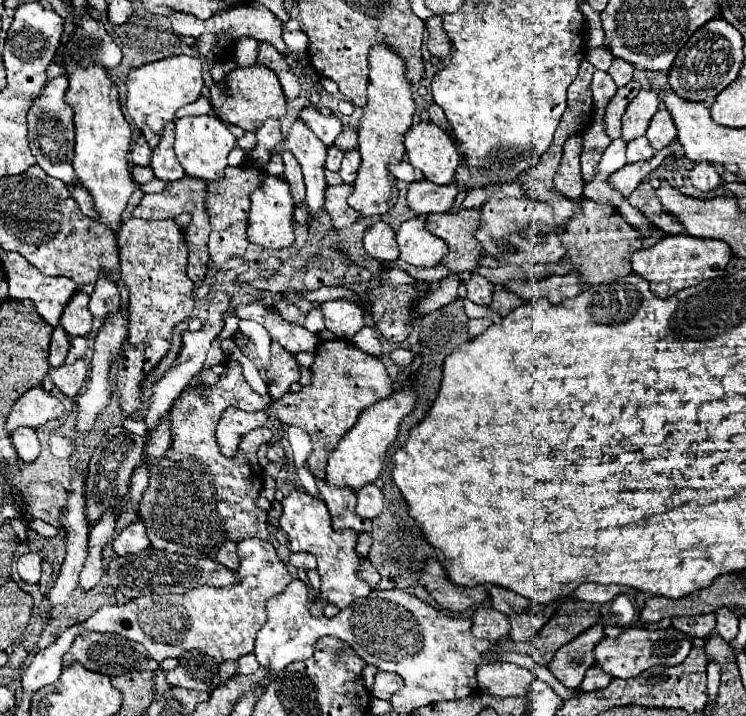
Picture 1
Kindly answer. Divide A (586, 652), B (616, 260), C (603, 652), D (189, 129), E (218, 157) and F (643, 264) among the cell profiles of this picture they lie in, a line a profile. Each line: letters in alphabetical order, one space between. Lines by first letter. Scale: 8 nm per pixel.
A
B
C
D E
F

